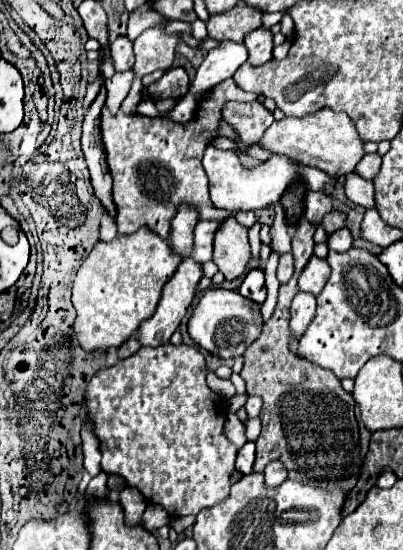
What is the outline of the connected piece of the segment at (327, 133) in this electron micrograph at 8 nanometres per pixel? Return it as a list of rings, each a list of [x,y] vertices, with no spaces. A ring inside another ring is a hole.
[[[323,109],[319,113],[313,113],[311,117],[285,117],[281,121],[275,121],[263,135],[263,149],[317,167],[331,177],[349,175],[365,155],[363,139],[359,137],[355,123],[347,117],[347,113],[335,113],[331,109]]]

